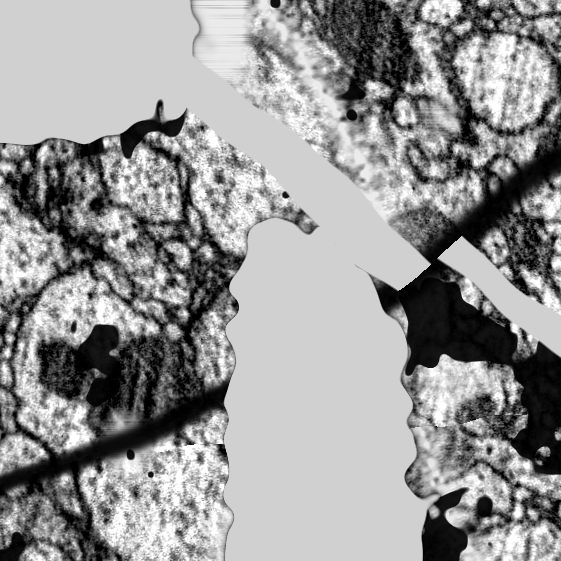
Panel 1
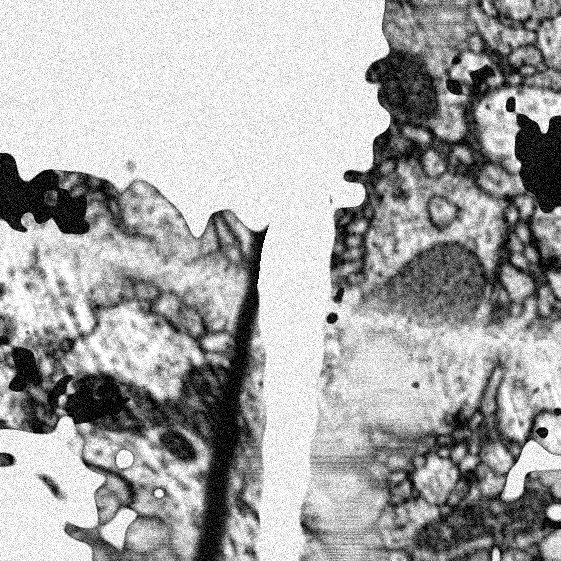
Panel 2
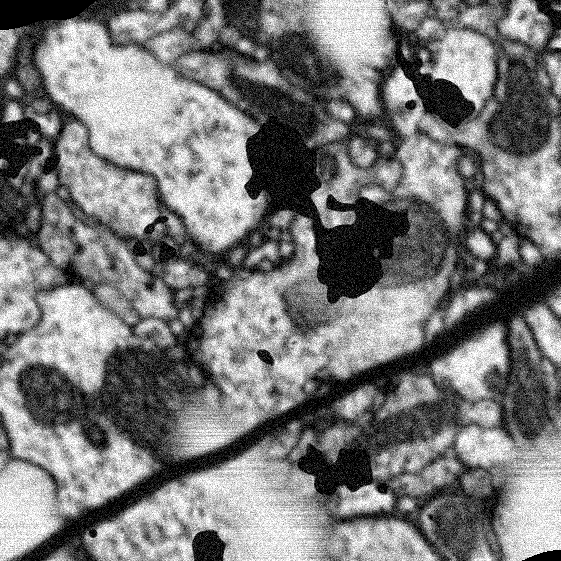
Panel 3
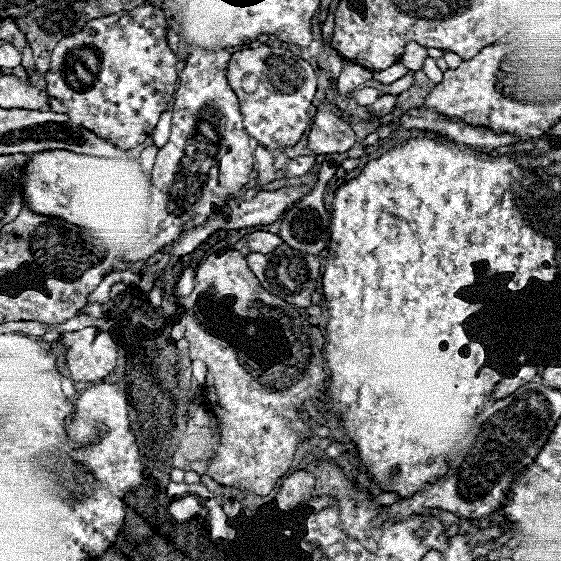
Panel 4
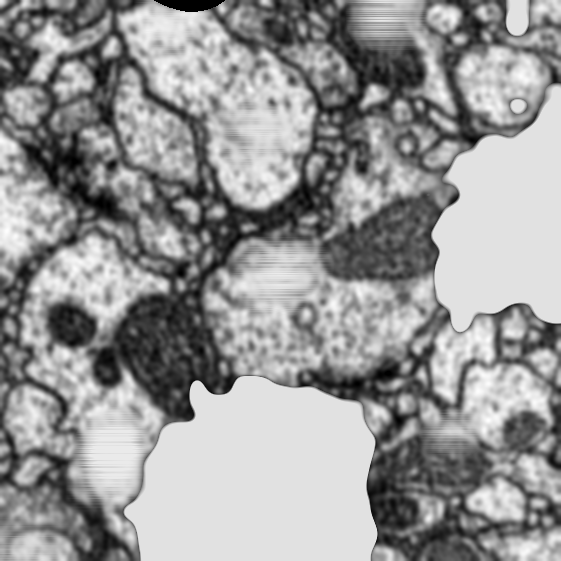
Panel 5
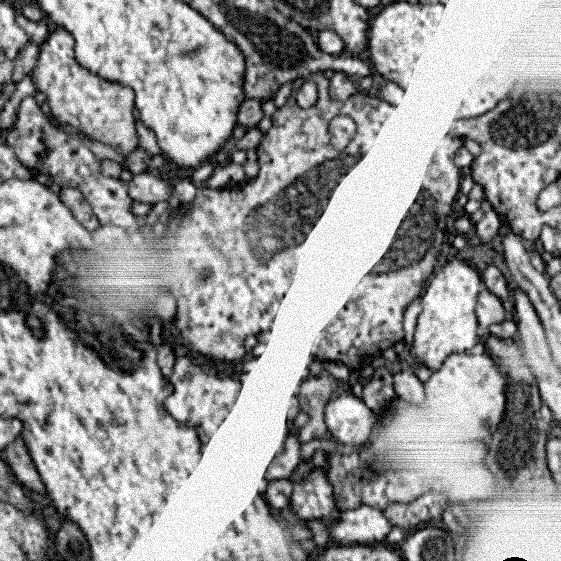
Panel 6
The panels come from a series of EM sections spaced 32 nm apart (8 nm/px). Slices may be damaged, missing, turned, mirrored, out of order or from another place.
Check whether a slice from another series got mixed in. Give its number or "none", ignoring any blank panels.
4

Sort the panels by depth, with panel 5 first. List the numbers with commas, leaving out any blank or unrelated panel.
5, 1, 2, 3, 6

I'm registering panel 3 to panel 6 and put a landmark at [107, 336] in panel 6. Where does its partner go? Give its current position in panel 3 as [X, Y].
[162, 434]

